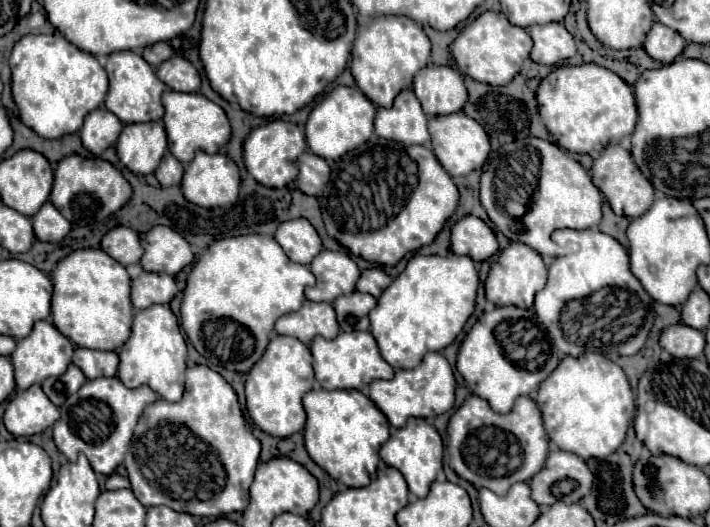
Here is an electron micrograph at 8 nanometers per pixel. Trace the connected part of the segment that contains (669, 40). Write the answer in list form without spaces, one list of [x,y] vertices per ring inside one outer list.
[[[656,21],[656,23],[652,25],[652,29],[648,31],[646,41],[644,41],[646,53],[648,53],[652,59],[660,61],[660,63],[670,63],[670,61],[674,61],[676,57],[682,55],[684,47],[686,47],[684,37],[682,37],[678,31],[666,27],[666,25],[660,23],[660,21]]]

